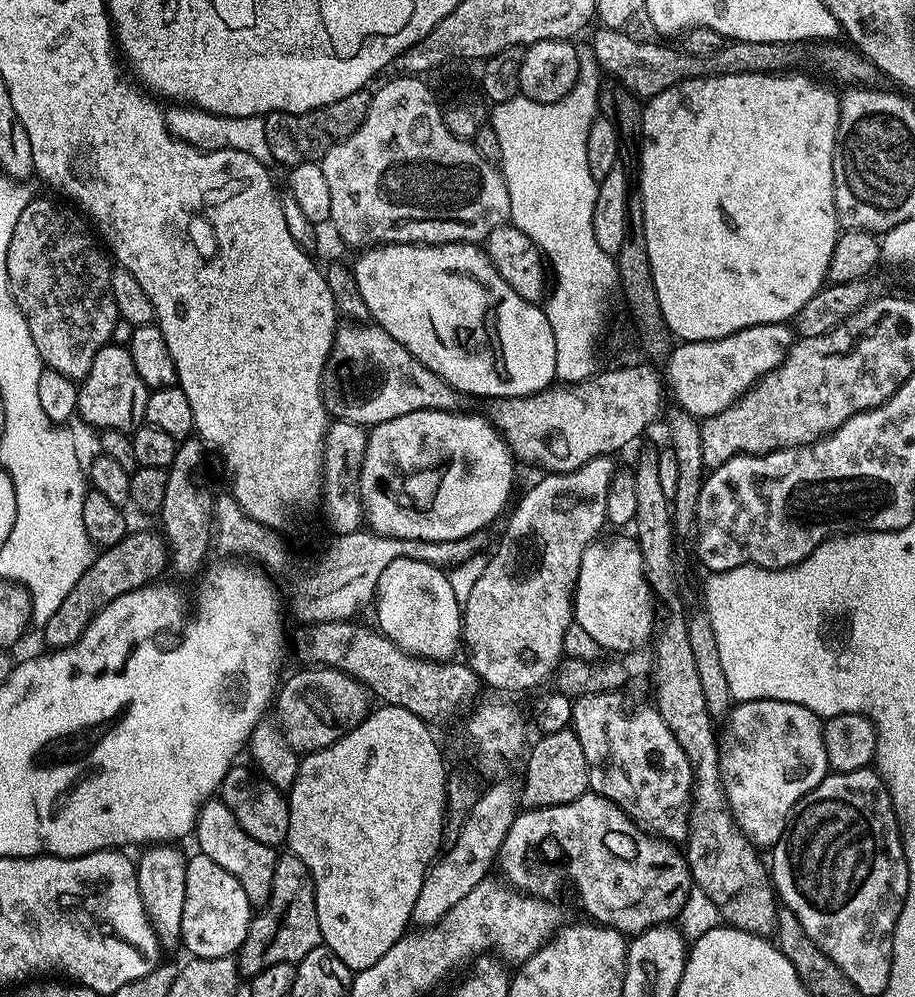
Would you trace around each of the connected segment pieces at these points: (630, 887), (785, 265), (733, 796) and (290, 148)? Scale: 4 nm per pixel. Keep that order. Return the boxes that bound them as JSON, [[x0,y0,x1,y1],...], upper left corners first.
[[498,791,694,934],[638,74,840,342],[719,700,830,850],[263,90,372,169]]

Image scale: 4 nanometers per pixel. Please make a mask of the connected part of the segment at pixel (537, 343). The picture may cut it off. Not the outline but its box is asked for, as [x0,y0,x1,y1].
[354,244,556,398]

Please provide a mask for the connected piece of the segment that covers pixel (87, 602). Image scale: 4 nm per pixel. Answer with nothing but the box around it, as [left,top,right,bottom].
[42,531,170,649]

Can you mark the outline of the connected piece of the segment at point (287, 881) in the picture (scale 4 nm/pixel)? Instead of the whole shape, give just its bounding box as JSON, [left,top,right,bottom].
[238,850,321,977]

